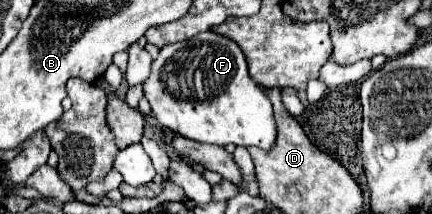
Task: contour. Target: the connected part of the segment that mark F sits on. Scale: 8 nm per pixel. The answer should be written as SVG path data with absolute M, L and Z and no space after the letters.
M204 31L196 39L162 47L142 87L156 121L178 131L182 137L218 147L230 143L238 147L254 145L264 151L270 151L276 143L270 99L248 75L242 49L220 33Z

